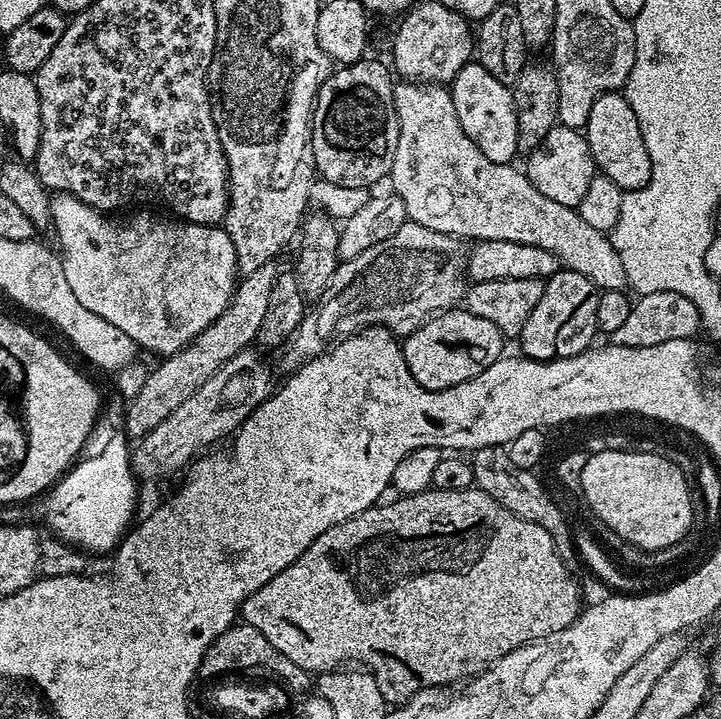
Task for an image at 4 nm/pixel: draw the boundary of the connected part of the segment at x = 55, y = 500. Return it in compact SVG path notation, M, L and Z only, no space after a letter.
M121 436L110 437L97 456L89 460L81 459L47 493L49 496L44 504L44 520L52 531L49 533L55 539L63 540L65 544L73 545L88 554L111 553L134 520L138 480L132 472L130 444L127 444L129 441Z

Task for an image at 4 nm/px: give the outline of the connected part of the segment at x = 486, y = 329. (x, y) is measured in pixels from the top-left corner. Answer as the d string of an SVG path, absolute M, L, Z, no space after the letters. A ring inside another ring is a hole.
M445 310L427 320L403 341L406 366L416 381L432 392L446 390L482 374L505 351L506 337L494 322L467 310ZM501 351L501 352L500 352Z

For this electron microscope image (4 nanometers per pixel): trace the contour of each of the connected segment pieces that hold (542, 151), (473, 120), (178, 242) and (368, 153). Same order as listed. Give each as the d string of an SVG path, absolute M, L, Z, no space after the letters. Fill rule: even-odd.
M557 126L542 138L537 148L527 153L528 168L526 175L528 181L538 189L546 198L553 202L562 202L562 206L579 209L586 189L590 186L590 178L598 175L596 163L592 160L587 135L579 128L566 128Z
M469 62L450 82L450 91L454 110L458 110L458 122L462 122L462 130L490 158L490 162L512 164L518 153L518 118L516 104L512 101L512 88L498 82L490 70L486 70L479 62Z
M57 192L57 193L55 193L55 195L53 195L53 196L52 196L52 197L51 197L51 201L52 201L52 223L51 223L51 227L52 227L52 228L53 228L53 229L55 229L55 228L56 228L56 236L57 236L57 238L58 238L58 239L60 239L60 248L59 248L59 247L58 247L58 252L59 252L59 255L60 255L60 256L61 256L61 257L62 257L62 263L63 263L63 265L64 265L64 273L65 273L65 274L66 274L66 282L70 282L70 290L74 290L74 298L78 298L78 302L82 302L82 306L86 306L86 310L94 310L94 314L98 314L98 318L106 318L106 322L110 322L110 323L111 323L111 324L113 324L113 325L114 325L114 326L118 326L118 330L122 330L122 334L126 334L126 335L127 335L127 336L129 336L129 337L130 337L130 339L132 339L132 340L133 340L133 341L134 341L134 343L135 343L135 344L136 344L136 345L137 345L137 346L139 346L139 347L140 347L140 348L141 348L141 349L144 349L144 348L149 348L149 350L150 350L150 351L152 351L152 352L160 352L160 353L159 353L159 355L160 355L160 356L161 356L161 357L166 357L166 356L172 356L172 355L174 355L174 354L175 354L175 353L176 353L176 352L180 352L180 351L182 351L182 350L183 350L183 348L185 348L185 346L187 346L187 344L188 344L188 343L189 343L189 342L190 342L190 341L192 341L192 340L193 340L193 339L194 339L194 337L195 337L195 336L197 336L197 335L198 335L198 334L202 334L202 330L206 330L206 326L210 326L210 325L211 325L211 324L212 324L212 323L213 323L213 322L214 322L214 321L215 321L215 320L217 320L217 318L218 318L218 317L219 317L219 316L220 316L220 315L221 315L221 314L222 314L222 310L226 310L226 306L227 306L227 305L228 305L228 303L230 303L230 302L231 302L231 300L232 300L232 294L233 294L233 292L235 292L235 290L236 290L236 286L237 286L237 283L238 283L238 269L237 269L237 267L236 267L236 255L235 255L235 254L234 254L234 244L233 244L233 243L232 243L232 242L230 242L230 238L229 238L229 237L228 237L228 236L227 236L227 235L226 235L226 234L225 234L225 232L224 232L224 230L223 230L223 227L220 227L220 226L209 226L209 225L207 225L207 224L189 224L189 223L187 223L187 222L177 222L177 221L176 221L176 220L175 220L175 219L172 219L172 218L167 218L167 219L168 219L168 220L155 220L155 218L154 218L154 217L152 217L152 216L132 216L132 217L130 217L130 218L129 218L129 220L116 220L116 219L120 219L120 218L113 218L113 217L112 217L112 216L111 216L111 215L108 215L108 214L105 214L105 213L102 213L102 212L100 212L100 211L98 211L98 209L97 209L97 208L91 208L91 207L90 207L90 205L89 205L89 204L87 204L87 203L86 203L86 202L82 202L82 201L81 201L81 200L80 200L80 199L79 199L79 198L77 198L77 196L72 196L72 195L70 195L70 193L69 193L69 192Z
M365 58L356 64L337 67L316 94L316 106L312 110L310 155L315 171L330 183L371 189L392 171L394 150L398 146L398 118L392 97L394 76L389 65L384 64Z

